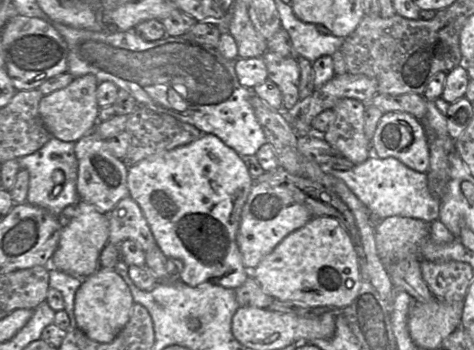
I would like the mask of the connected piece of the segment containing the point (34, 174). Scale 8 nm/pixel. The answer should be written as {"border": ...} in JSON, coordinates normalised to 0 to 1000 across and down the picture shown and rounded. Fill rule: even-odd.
{"border":[[[110,389],[108,397],[76,434],[34,451],[42,483],[53,483],[61,494],[57,580],[97,597],[110,614],[124,620],[141,589],[160,586],[171,571],[160,540],[165,460],[156,429],[158,406],[137,406]],[[118,486],[133,491],[133,526],[118,529],[114,523],[112,494]]]}

